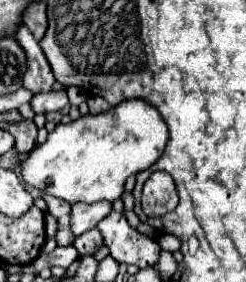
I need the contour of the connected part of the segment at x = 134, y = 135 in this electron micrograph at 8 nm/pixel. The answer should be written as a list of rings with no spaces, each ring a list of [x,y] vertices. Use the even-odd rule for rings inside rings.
[[[123,100],[123,104],[113,106],[109,112],[101,112],[93,116],[87,114],[77,118],[75,122],[57,124],[55,130],[47,136],[47,142],[37,150],[33,150],[27,162],[21,164],[21,174],[27,184],[51,196],[57,196],[69,204],[75,202],[93,204],[99,200],[113,202],[123,194],[123,184],[129,176],[149,168],[151,164],[155,164],[155,160],[159,160],[163,148],[167,146],[167,140],[169,140],[167,126],[163,124],[163,118],[159,118],[159,112],[155,112],[155,108],[151,108],[143,100]]]

